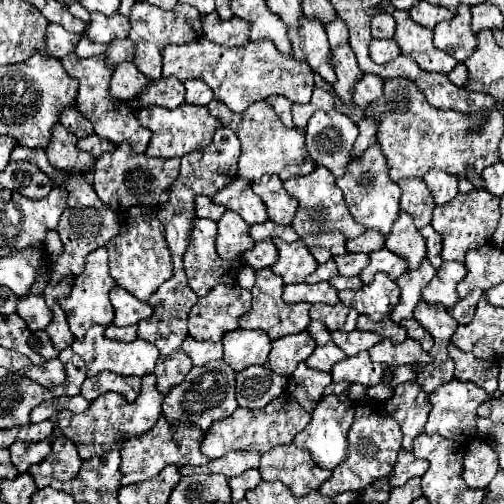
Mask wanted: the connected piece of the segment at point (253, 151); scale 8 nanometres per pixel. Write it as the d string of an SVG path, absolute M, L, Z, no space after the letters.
M213 98L207 110L211 110L211 114L219 118L223 126L231 128L241 140L241 156L239 156L239 168L237 168L239 178L255 182L263 174L275 174L285 182L287 178L293 178L293 176L307 176L315 168L305 148L305 134L297 128L285 128L265 100L259 100L251 104L243 114L237 114L229 110L223 102Z

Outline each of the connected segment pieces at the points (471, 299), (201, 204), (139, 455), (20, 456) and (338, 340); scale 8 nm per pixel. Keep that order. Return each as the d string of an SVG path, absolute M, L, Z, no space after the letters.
M473 290L471 294L467 294L463 300L459 300L451 310L447 310L459 324L469 324L473 320L475 314L475 306L479 302L479 298L483 296L483 290Z
M195 196L195 210L197 210L199 218L209 218L209 220L217 222L227 208L215 204L209 196Z
M161 416L149 432L125 440L125 452L121 452L121 468L119 468L123 474L121 486L153 478L159 470L163 470L169 464L175 464L175 466L185 466L185 464L203 466L203 464L207 464L209 458L199 450L199 442L203 440L203 436L205 436L205 432L193 424L177 422L171 426Z
M47 438L47 442L15 442L11 446L11 462L19 472L27 472L33 464L43 462L43 458L51 452L53 438Z
M335 330L331 332L331 338L347 356L355 356L361 350L369 350L381 340L381 336L375 332L359 332L359 330L353 330L353 332Z

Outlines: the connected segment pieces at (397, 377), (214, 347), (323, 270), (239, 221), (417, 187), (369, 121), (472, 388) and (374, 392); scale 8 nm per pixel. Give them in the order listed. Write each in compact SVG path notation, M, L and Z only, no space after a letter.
M401 366L401 368L395 368L395 370L393 370L393 382L391 382L391 386L395 388L395 386L397 386L397 384L401 384L401 382L415 380L413 376L415 376L415 374L413 374L411 366Z
M191 336L183 340L183 352L189 354L195 366L205 366L211 360L221 360L223 358L223 346L221 342L197 342Z
M329 260L327 264L321 264L321 266L317 266L317 270L313 272L313 274L309 274L307 278L305 278L305 282L307 284L315 284L315 282L323 282L323 280L331 280L331 278L335 278L339 272L337 272L337 266L335 266L335 262L333 260Z
M227 210L223 218L217 222L217 254L223 262L235 262L243 256L243 252L251 250L253 240L249 238L249 226L245 220Z
M403 178L399 180L399 188L401 188L401 210L411 214L415 218L417 230L421 230L431 222L431 212L435 208L431 192L427 190L423 178Z
M363 118L363 120L359 120L357 126L359 126L359 138L355 140L351 158L359 158L371 144L377 142L377 134L379 134L379 126L373 118Z
M453 378L451 382L445 382L443 386L439 386L435 392L431 392L429 402L433 404L431 412L429 412L429 420L425 426L427 434L441 434L447 440L459 442L459 444L467 444L477 436L477 426L475 426L475 416L477 416L477 408L489 398L489 394L485 390L481 390L479 386L471 384L471 382L459 382L457 378Z
M377 384L373 388L367 390L367 400L377 400L377 402L385 402L391 396L391 388L387 384Z

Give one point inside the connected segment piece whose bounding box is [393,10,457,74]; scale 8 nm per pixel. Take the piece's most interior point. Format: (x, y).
(414, 40)

